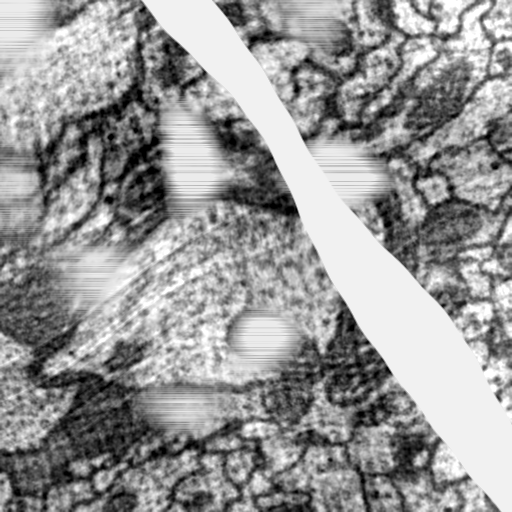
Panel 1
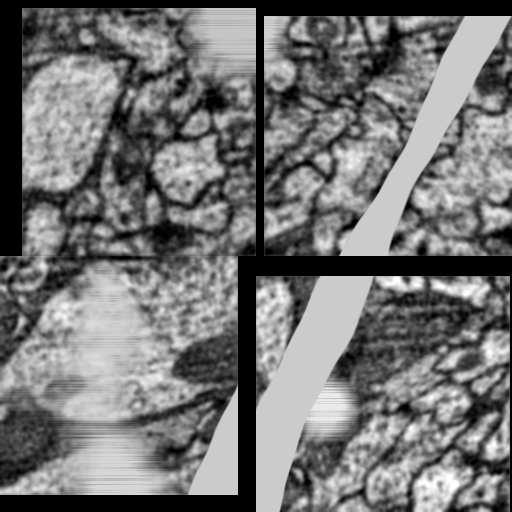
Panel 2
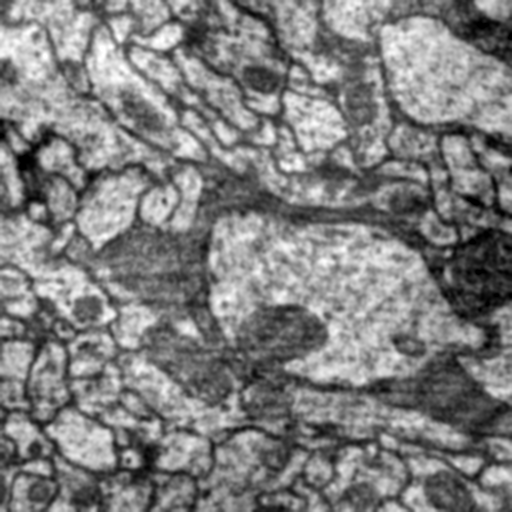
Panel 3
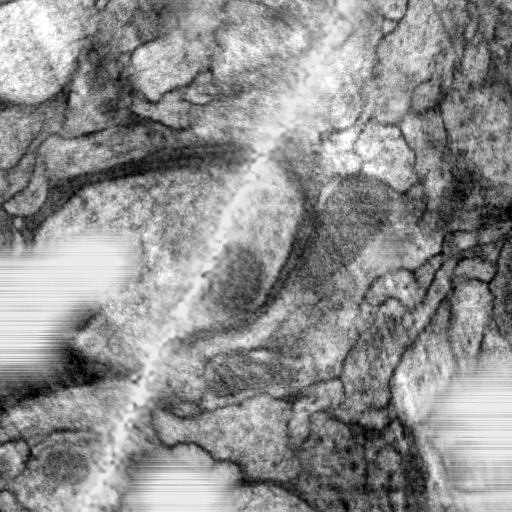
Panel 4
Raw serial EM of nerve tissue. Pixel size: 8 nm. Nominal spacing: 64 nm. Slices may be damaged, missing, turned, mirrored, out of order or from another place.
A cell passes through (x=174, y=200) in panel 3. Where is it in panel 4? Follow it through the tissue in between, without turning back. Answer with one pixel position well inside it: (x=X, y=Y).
(x=338, y=156)

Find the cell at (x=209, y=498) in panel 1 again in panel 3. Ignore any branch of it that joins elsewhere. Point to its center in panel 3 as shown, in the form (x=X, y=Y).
(x=358, y=486)

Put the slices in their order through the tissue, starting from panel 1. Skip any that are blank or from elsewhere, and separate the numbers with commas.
1, 3, 2, 4

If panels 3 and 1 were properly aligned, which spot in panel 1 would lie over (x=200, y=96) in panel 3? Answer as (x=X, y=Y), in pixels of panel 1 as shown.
(x=387, y=75)

